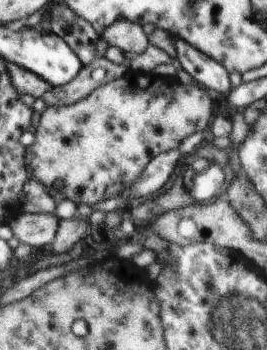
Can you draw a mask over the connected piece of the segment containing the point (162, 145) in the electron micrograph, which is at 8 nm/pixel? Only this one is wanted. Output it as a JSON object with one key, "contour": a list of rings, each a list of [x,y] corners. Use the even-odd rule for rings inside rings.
{"contour":[[[128,73],[93,89],[78,101],[71,101],[64,106],[45,106],[32,130],[33,144],[25,149],[28,177],[41,183],[56,204],[62,199],[70,199],[76,206],[79,203],[91,206],[103,199],[122,194],[133,185],[153,158],[177,148],[180,141],[191,133],[206,129],[208,121],[210,97],[202,86],[190,83],[184,85],[171,77],[144,77]],[[55,179],[64,182],[59,193],[51,189]]]}

